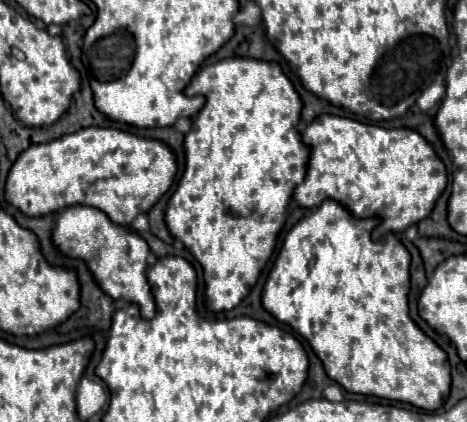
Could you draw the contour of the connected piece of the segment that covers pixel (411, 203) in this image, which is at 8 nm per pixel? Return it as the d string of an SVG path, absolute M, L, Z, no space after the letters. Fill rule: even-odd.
M318 116L302 132L302 142L310 148L310 160L306 168L304 182L294 190L294 200L302 208L316 208L324 200L336 200L342 204L354 218L378 218L380 222L372 230L372 240L378 240L384 234L404 232L408 226L424 220L438 196L446 186L446 168L436 158L432 146L414 130L408 128L380 128L372 124L362 124L358 120L342 116Z

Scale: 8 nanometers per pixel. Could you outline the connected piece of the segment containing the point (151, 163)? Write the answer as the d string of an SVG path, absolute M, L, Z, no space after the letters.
M84 128L80 132L60 136L46 144L32 144L16 162L12 164L6 184L4 196L6 202L18 208L26 216L46 216L54 214L62 208L84 204L102 210L114 224L130 226L130 222L138 214L146 214L158 198L170 188L176 174L176 158L170 148L158 140L138 138L134 134L116 130L116 128Z

